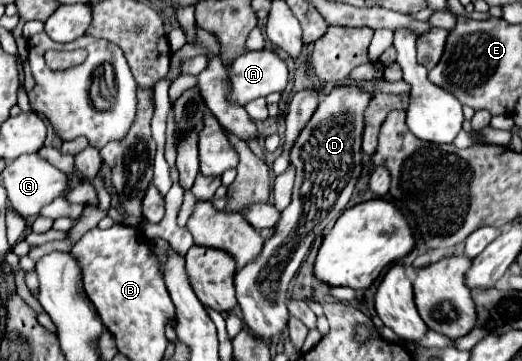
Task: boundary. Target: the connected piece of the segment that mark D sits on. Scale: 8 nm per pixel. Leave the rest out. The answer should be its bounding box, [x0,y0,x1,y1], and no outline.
[236,84,370,340]

